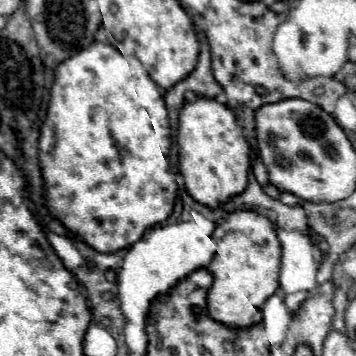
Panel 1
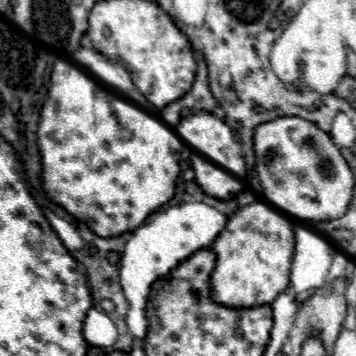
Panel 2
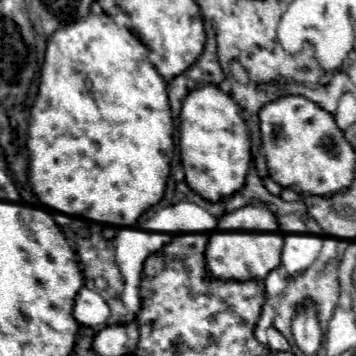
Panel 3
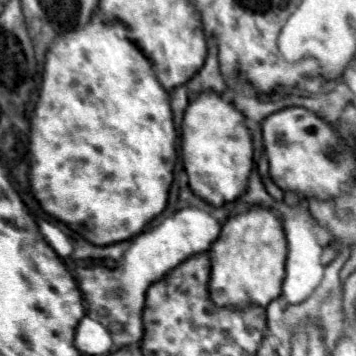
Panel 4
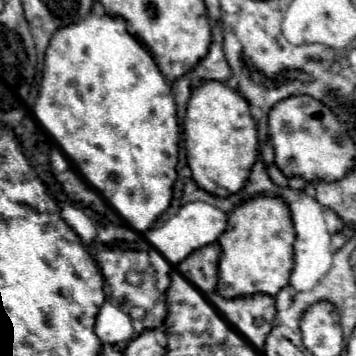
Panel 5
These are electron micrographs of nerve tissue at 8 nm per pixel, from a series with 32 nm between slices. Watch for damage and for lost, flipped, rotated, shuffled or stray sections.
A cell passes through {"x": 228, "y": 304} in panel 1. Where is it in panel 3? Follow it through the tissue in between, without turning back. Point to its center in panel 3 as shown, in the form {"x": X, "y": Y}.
{"x": 246, "y": 242}

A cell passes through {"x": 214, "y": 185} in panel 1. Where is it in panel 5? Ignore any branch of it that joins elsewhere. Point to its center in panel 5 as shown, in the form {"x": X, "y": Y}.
{"x": 220, "y": 139}

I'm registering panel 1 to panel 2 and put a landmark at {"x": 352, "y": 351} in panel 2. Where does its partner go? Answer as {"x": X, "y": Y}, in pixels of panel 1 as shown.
{"x": 343, "y": 351}

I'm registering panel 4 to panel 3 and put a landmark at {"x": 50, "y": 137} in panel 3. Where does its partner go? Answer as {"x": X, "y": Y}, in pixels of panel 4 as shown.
{"x": 53, "y": 143}

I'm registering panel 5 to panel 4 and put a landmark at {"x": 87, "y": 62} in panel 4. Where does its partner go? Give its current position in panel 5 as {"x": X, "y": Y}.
{"x": 88, "y": 59}

